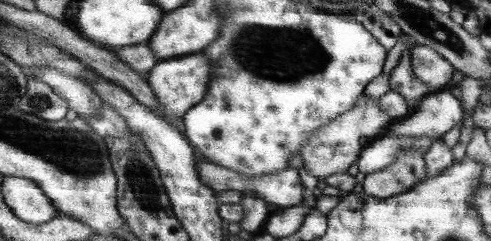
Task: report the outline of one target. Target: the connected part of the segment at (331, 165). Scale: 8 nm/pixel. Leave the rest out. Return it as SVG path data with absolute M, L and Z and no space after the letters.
M362 95L357 104L336 120L318 129L302 148L300 156L303 159L302 171L322 179L334 173L347 172L353 163L358 163L361 153L369 148L379 137L386 135L394 118L389 117L381 109L379 100L372 100Z

